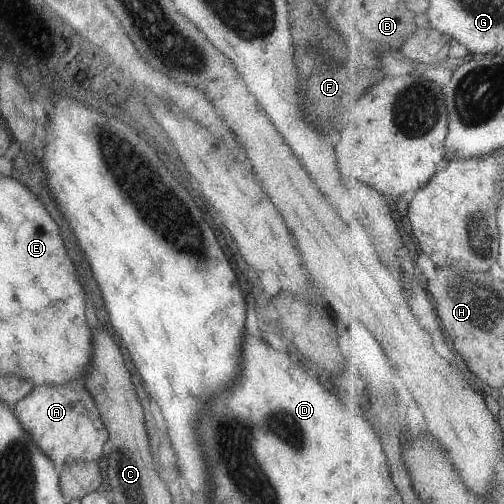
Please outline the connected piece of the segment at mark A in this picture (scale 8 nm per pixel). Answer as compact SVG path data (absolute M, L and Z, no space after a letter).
M79 381L65 386L32 386L31 392L14 404L13 416L58 472L72 462L97 463L103 445L108 441L108 432L101 422L99 411L86 387Z

